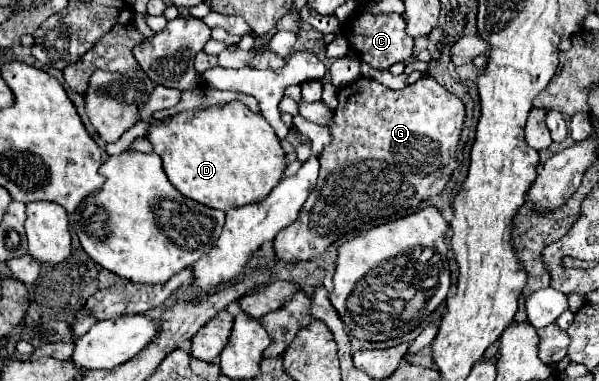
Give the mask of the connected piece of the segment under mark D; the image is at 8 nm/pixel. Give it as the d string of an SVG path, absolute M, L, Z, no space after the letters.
M242 102L176 114L166 126L152 126L146 136L162 158L164 172L178 192L224 212L262 202L282 180L288 166L274 128L262 114L250 112Z

